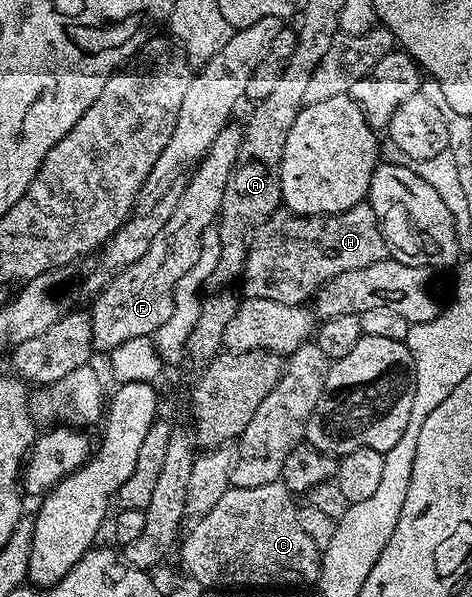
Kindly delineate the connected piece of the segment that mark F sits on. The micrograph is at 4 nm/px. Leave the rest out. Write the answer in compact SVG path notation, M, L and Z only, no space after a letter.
M229 123L222 131L218 131L218 139L210 143L208 150L204 152L202 160L195 166L192 179L188 186L180 193L178 207L174 207L174 215L166 219L166 227L158 231L154 243L150 243L146 255L138 259L138 263L130 263L118 279L114 279L103 291L91 302L90 312L92 315L92 348L93 350L106 351L117 350L120 345L138 336L151 338L158 331L158 327L166 323L170 313L174 311L176 284L199 259L200 249L203 247L203 235L217 224L220 216L220 204L222 203L222 191L226 191L226 179L230 179L230 171L234 167L234 159L238 159L238 147L242 143L242 129L239 124Z

